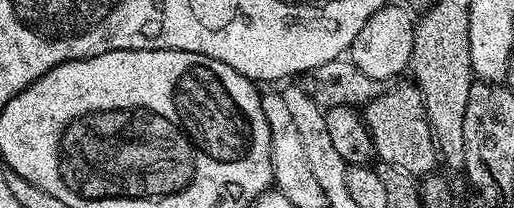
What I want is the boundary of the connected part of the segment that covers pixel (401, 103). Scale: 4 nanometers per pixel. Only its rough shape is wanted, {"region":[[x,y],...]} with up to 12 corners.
{"region":[[413,83],[364,108],[377,159],[426,178],[440,164]]}

